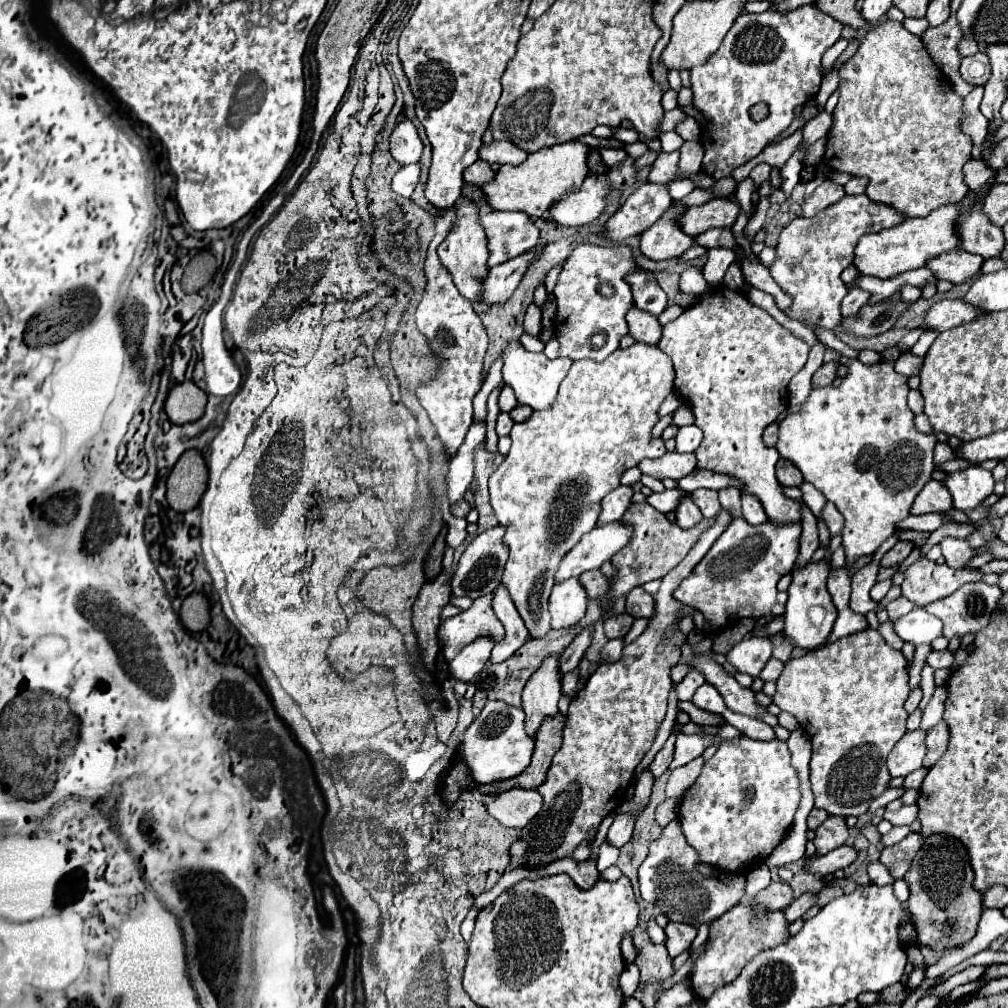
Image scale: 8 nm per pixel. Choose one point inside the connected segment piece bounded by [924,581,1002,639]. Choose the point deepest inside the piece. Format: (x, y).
(968, 611)

